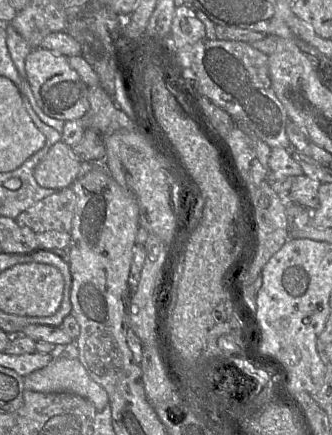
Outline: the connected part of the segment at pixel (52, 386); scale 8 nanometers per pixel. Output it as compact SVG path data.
M53 358L44 368L24 377L24 388L42 393L77 394L92 402L97 411L109 404L105 389L92 380L78 358Z

